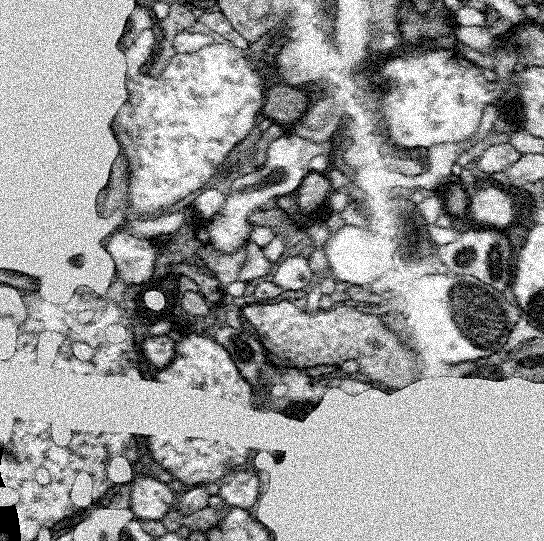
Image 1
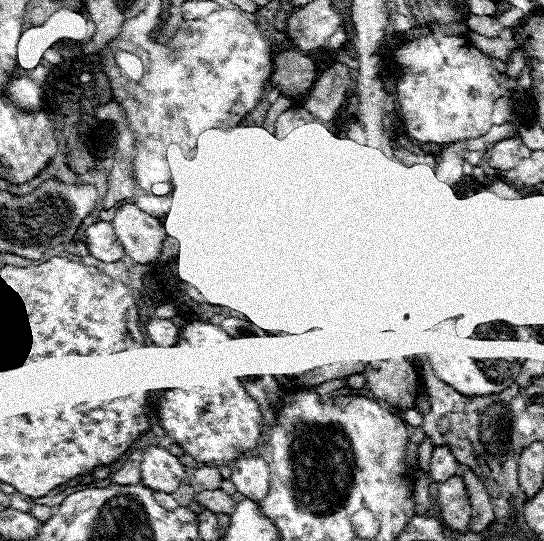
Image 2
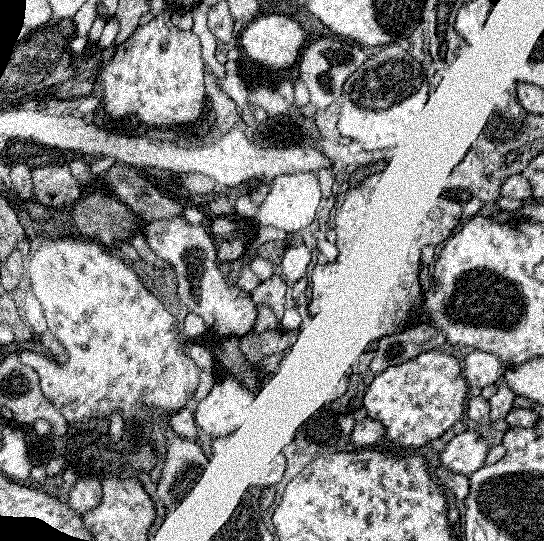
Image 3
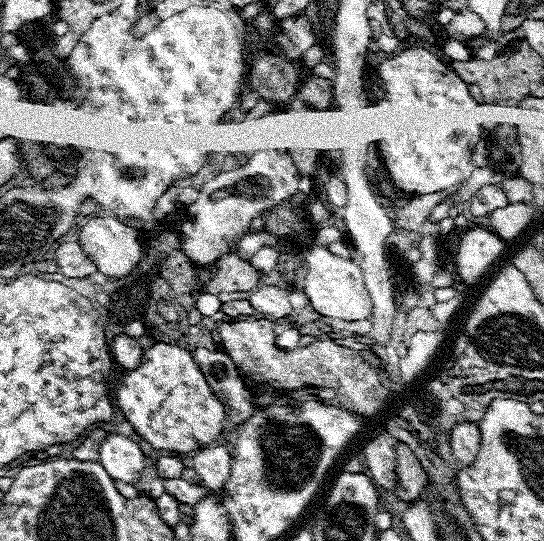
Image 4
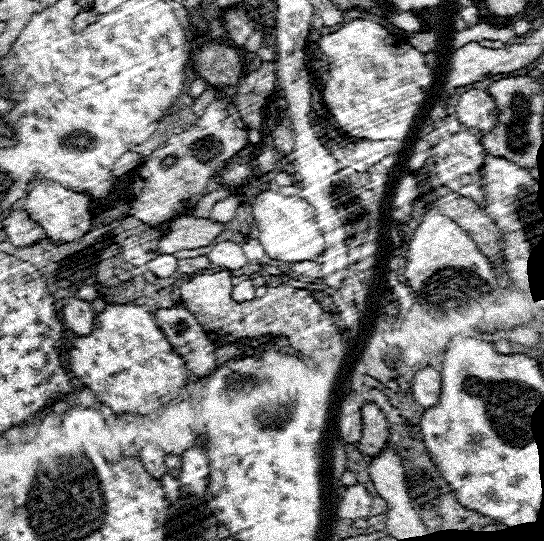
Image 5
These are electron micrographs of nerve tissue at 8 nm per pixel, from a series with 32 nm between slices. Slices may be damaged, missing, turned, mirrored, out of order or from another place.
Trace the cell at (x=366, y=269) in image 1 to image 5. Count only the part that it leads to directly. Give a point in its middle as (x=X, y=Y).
(x=287, y=227)

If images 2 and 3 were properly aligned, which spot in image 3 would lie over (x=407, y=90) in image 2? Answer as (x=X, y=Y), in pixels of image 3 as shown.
(x=151, y=114)

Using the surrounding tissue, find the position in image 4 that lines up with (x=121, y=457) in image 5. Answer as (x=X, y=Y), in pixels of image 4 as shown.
(x=136, y=498)

